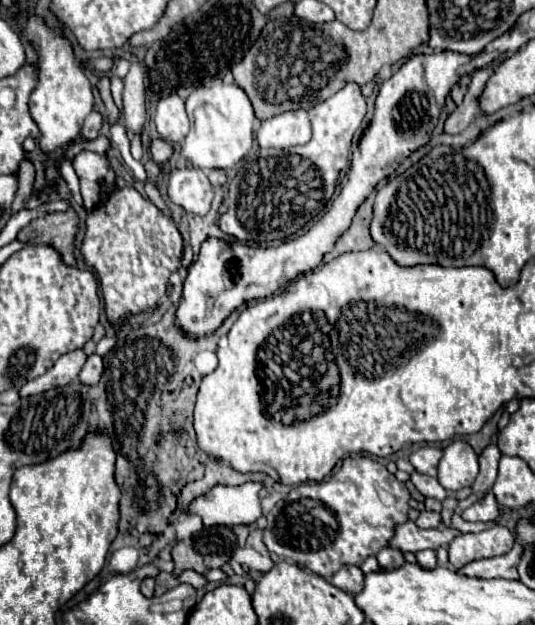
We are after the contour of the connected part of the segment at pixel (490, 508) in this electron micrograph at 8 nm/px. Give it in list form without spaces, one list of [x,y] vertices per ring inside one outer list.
[[[489,491],[485,493],[483,499],[475,501],[471,507],[467,507],[463,511],[463,519],[465,521],[483,521],[483,523],[489,523],[489,521],[495,521],[499,517],[499,503],[495,501],[495,495]]]

